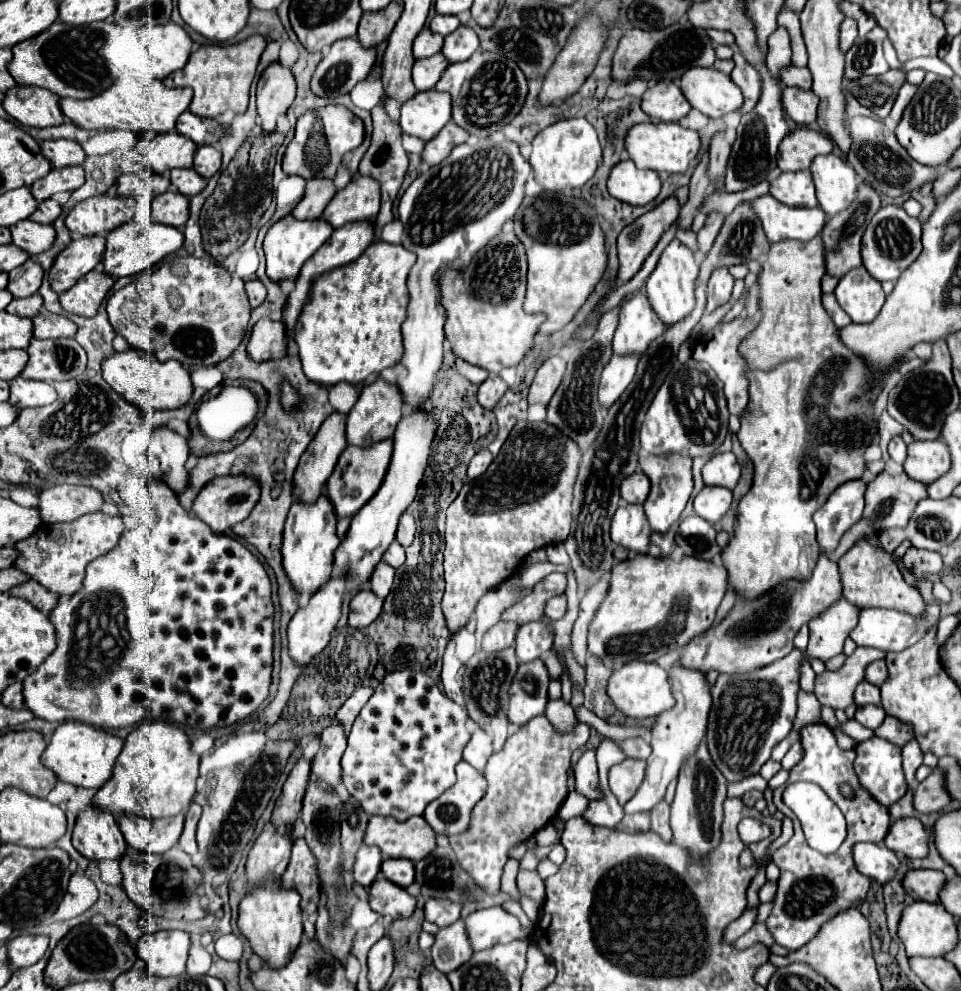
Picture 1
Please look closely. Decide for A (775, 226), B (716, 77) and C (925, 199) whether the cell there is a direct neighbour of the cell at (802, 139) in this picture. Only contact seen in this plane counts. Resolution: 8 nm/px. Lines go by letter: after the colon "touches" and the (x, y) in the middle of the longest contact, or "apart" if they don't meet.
A: apart
B: apart
C: apart

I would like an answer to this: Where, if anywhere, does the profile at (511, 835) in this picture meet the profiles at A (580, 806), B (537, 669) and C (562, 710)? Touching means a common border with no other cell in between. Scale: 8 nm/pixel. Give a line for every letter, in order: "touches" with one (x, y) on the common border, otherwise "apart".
A: touches (561, 803)
B: touches (533, 717)
C: touches (558, 731)

